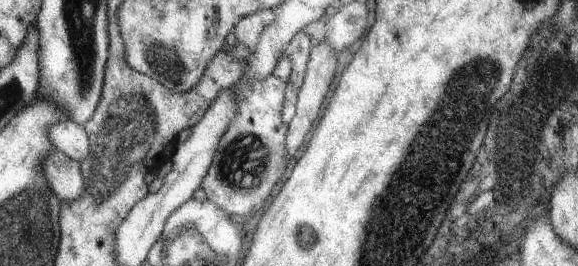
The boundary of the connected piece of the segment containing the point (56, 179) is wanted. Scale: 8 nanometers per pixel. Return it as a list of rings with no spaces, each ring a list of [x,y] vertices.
[[[55,149],[43,158],[41,170],[47,178],[47,184],[61,201],[77,200],[85,192],[85,178],[80,163],[60,150]]]

